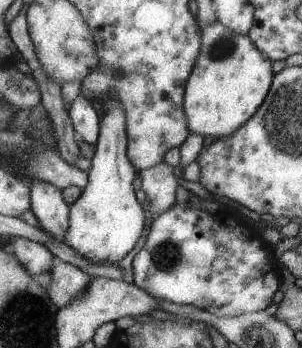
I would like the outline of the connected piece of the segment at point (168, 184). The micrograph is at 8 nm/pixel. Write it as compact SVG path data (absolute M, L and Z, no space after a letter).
M163 161L139 171L141 190L151 203L149 214L159 216L174 203L175 187L178 184L173 172L173 167Z

